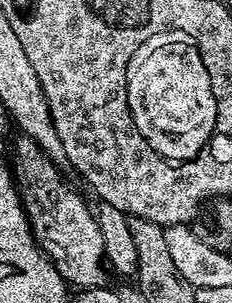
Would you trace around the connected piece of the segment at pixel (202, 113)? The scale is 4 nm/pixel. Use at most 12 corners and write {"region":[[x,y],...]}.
{"region":[[148,34],[122,76],[146,144],[172,164],[216,127],[191,36]]}

